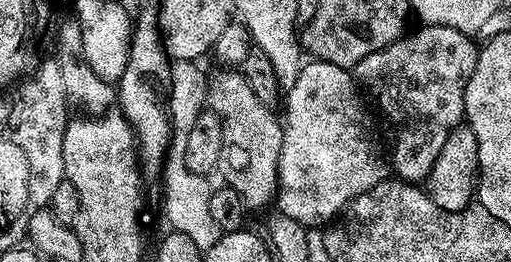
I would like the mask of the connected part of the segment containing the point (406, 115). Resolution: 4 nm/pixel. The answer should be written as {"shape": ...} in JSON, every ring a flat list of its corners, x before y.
{"shape":[[426,24,418,28,377,52,369,52,353,67,356,83,371,89,380,112,395,129,391,154,389,150,394,177,412,184,427,178,437,156,441,156,441,148,445,148,445,140,464,121,465,88,479,55,476,39,457,28]]}

